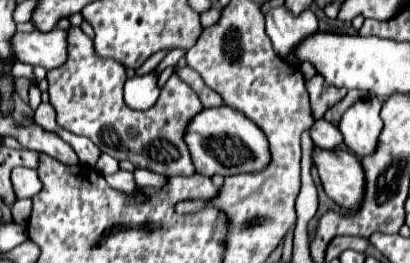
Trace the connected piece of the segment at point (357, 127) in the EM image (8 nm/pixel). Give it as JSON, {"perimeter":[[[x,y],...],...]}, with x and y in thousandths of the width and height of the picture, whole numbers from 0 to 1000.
{"perimeter":[[[922,369],[873,376],[873,392],[844,414],[844,430],[824,468],[839,513],[839,544],[873,597],[898,589],[922,544],[922,513],[932,498],[927,407],[932,407],[932,376]]]}

